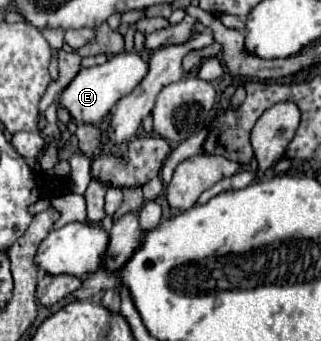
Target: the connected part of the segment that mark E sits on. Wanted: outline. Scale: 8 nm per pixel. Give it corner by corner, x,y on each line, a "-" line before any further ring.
122,51
118,55
112,55
102,65
80,69
76,77
68,83
68,87
58,95
58,103
78,123
100,123
116,105
116,101
128,95
142,81
146,73
148,73
148,63
138,53

